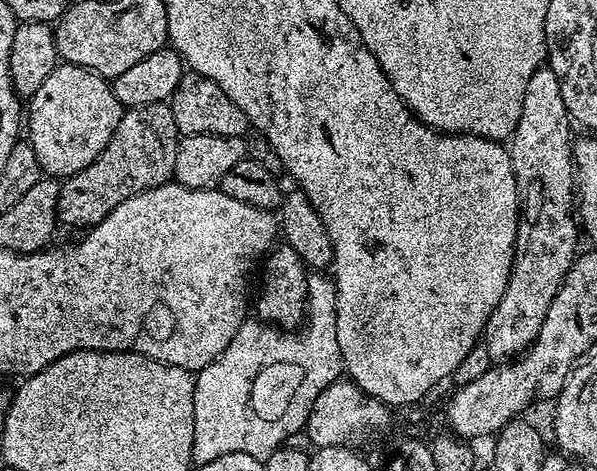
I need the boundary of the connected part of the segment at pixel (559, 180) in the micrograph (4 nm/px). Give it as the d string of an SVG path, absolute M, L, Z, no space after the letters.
M549 66L537 68L532 74L532 78L528 78L528 86L524 90L524 106L522 107L522 113L520 114L520 122L516 126L514 135L511 136L508 141L510 165L516 174L516 186L518 187L518 229L516 230L516 238L514 239L514 260L510 264L510 277L506 279L504 294L500 298L498 305L492 310L492 314L486 323L486 330L484 333L485 346L491 361L494 362L506 362L511 358L521 356L522 353L526 351L527 346L537 338L540 334L540 326L544 326L544 318L548 318L548 306L552 306L552 298L556 298L556 290L560 290L562 280L568 274L568 270L574 265L576 253L579 251L578 236L580 240L580 224L576 219L574 155L572 153L572 135L570 136L570 128L572 129L572 121L568 114L568 110L564 106L564 97L560 94L560 82L556 78L556 74Z

